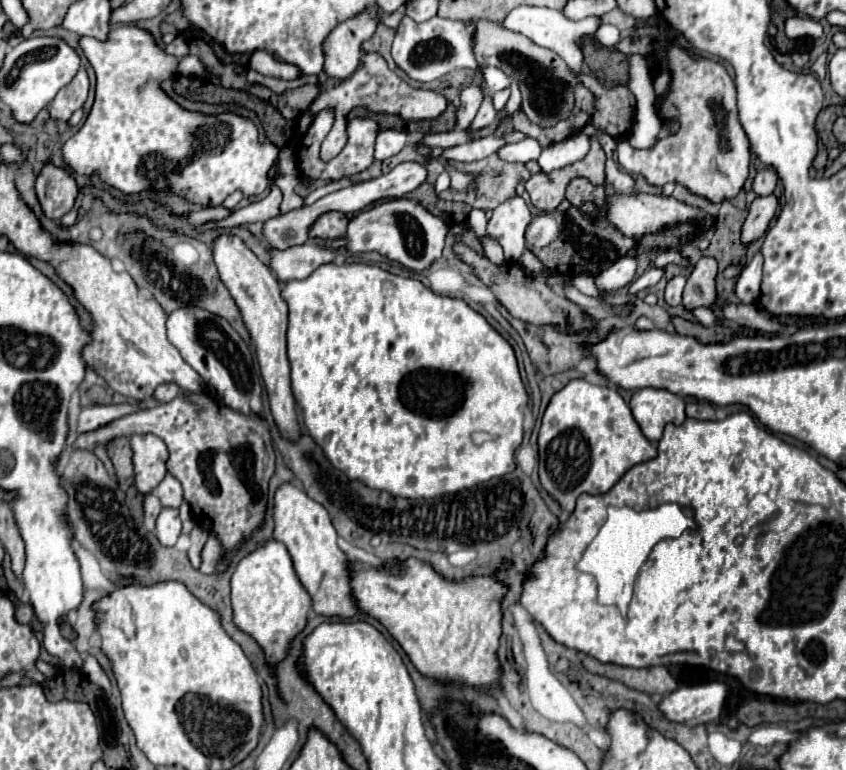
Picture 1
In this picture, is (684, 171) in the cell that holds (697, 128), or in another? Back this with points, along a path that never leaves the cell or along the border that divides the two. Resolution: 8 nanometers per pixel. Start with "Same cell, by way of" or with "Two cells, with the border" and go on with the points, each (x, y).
Same cell, by way of (689, 149)

